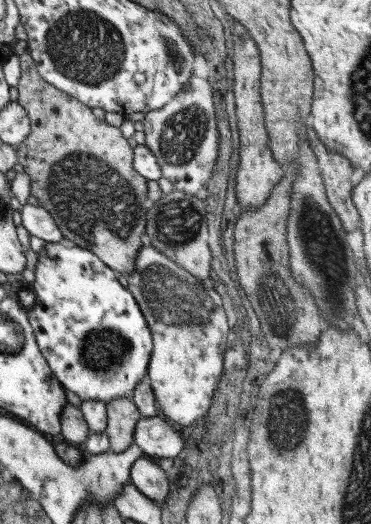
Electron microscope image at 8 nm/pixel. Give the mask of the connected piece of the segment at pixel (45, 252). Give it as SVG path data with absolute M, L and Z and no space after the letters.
M65 241L55 243L45 243L43 248L37 253L37 263L34 272L34 280L31 283L30 290L35 295L33 306L26 310L32 333L39 347L39 352L43 355L47 366L53 373L53 376L60 382L60 385L65 390L70 390L76 394L81 401L96 400L101 401L103 404L113 400L114 398L128 398L132 397L135 383L145 380L146 366L150 357L152 349L152 338L147 323L143 315L139 311L135 299L132 294L121 287L121 284L115 279L113 271L103 264L91 251L77 247L75 244L70 244Z

